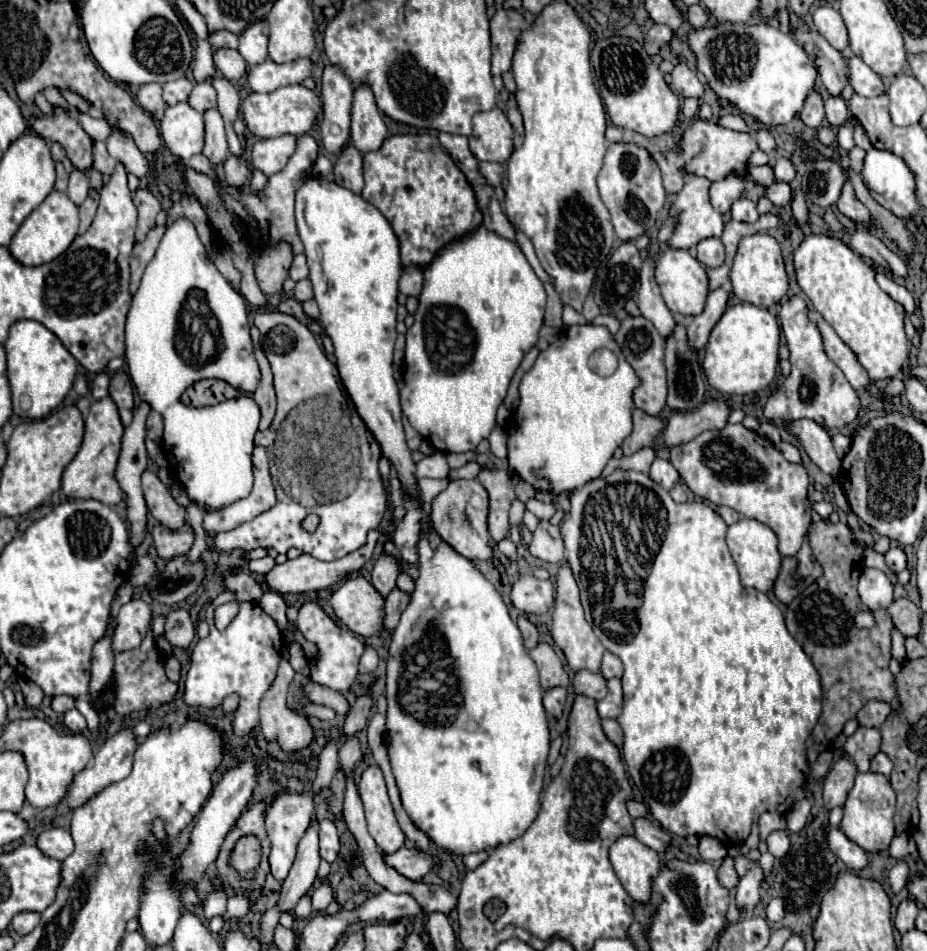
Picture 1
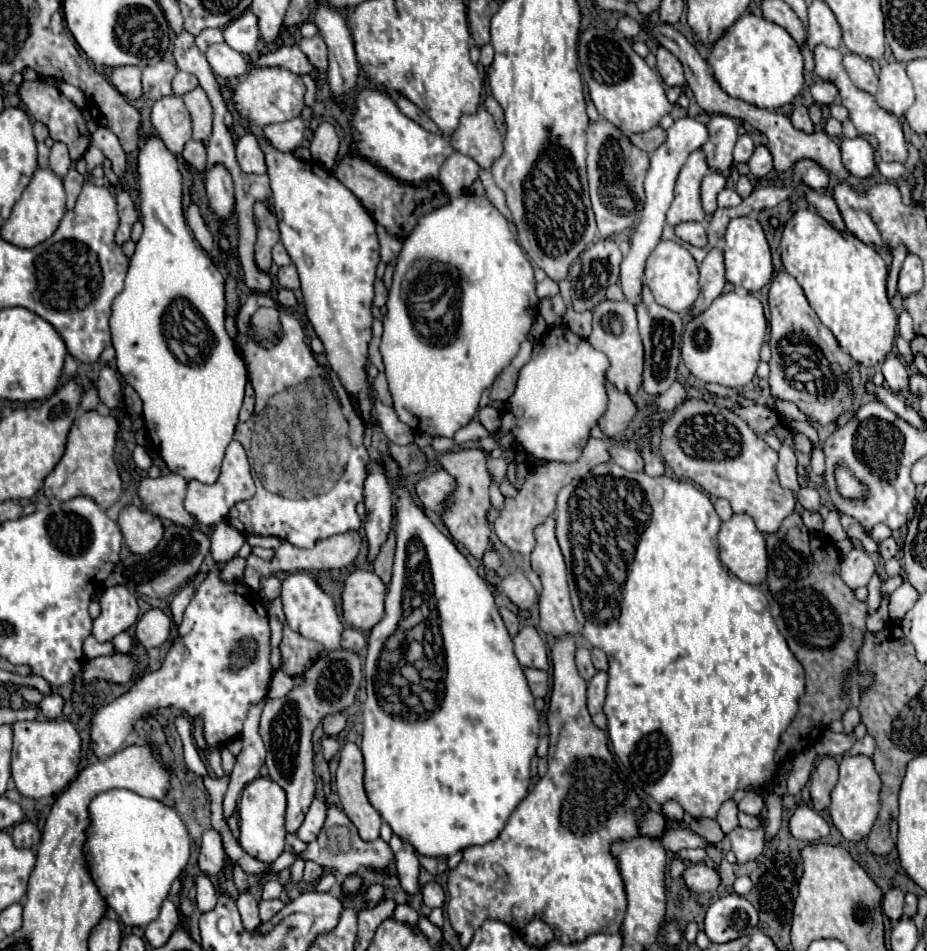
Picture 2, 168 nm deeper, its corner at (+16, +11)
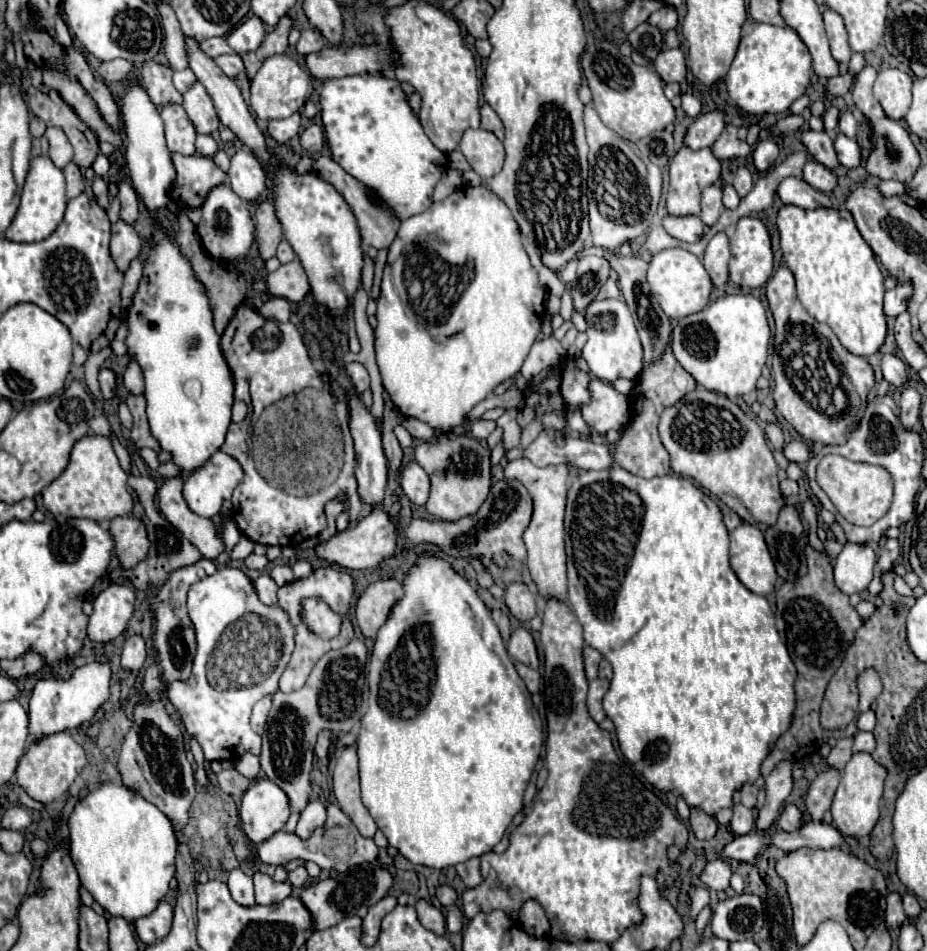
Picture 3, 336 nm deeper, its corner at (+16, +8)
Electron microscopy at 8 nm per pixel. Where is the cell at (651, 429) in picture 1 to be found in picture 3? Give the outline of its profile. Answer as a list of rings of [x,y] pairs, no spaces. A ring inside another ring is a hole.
[[[592,377],[588,391],[592,399],[580,405],[580,413],[590,429],[604,435],[610,429],[620,429],[630,419],[628,397],[618,393],[610,383]]]

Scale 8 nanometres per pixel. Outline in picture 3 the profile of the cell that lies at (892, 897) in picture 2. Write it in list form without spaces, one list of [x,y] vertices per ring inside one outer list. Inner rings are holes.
[[[888,893],[886,897],[886,927],[896,929],[906,921],[904,909],[902,909],[902,899],[898,893]]]

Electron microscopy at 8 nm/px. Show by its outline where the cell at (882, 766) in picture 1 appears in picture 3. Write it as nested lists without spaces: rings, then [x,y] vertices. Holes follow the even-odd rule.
[[[858,731],[858,733],[854,735],[854,753],[858,753],[858,751],[872,753],[874,747],[876,747],[876,741],[874,741],[874,735],[872,735],[872,733]]]

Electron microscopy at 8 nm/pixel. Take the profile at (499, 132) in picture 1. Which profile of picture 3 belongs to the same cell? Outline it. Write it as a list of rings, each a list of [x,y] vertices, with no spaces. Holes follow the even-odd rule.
[[[468,129],[460,141],[460,151],[482,181],[492,179],[502,169],[504,145],[490,131]]]

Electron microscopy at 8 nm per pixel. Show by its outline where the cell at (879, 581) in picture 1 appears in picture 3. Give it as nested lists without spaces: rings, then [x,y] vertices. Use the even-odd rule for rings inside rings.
[[[848,541],[842,545],[842,551],[838,553],[832,565],[836,587],[846,595],[860,593],[868,589],[874,577],[876,553],[870,545],[858,545]]]

